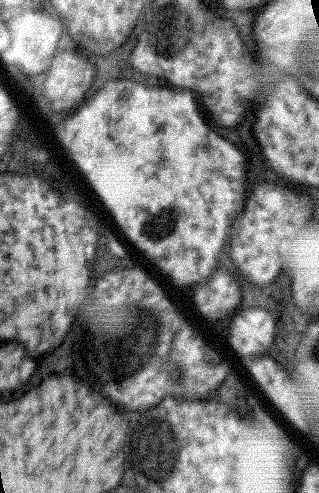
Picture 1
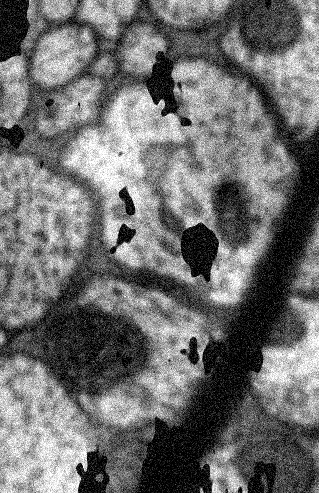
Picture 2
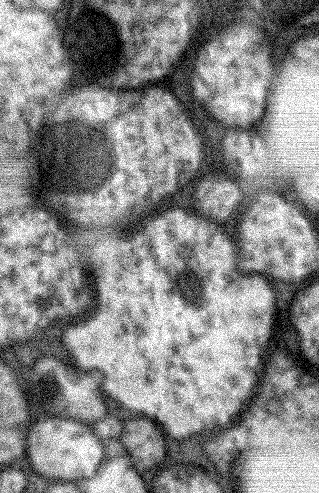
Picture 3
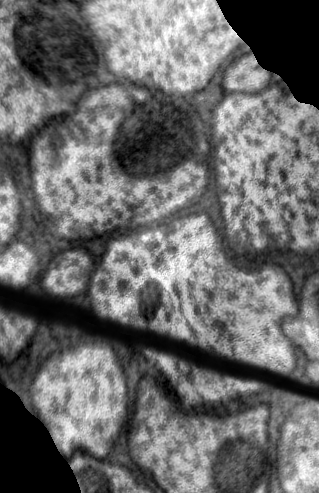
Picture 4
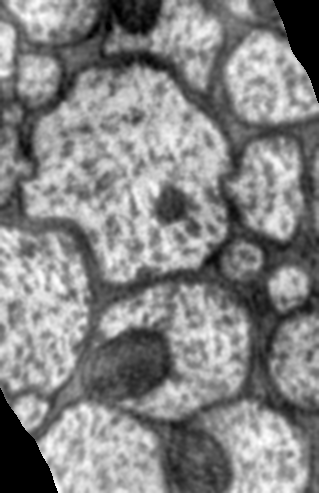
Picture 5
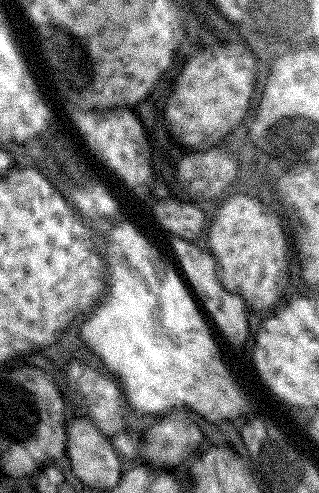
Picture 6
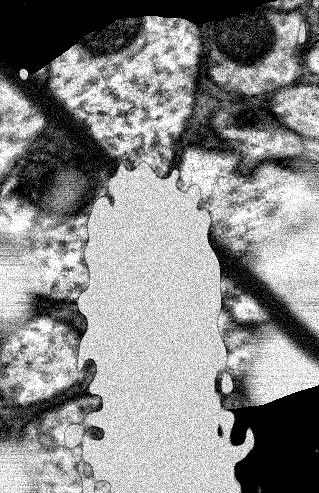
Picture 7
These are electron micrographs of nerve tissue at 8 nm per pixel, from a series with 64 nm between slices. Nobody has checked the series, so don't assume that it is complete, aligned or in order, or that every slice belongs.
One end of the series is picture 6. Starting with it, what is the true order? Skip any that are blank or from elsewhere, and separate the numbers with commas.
6, 2, 7, 3, 5, 4, 1

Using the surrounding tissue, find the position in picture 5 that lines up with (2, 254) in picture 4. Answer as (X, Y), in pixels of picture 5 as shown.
(299, 306)

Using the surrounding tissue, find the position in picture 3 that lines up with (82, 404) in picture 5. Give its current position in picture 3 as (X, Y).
(20, 148)

